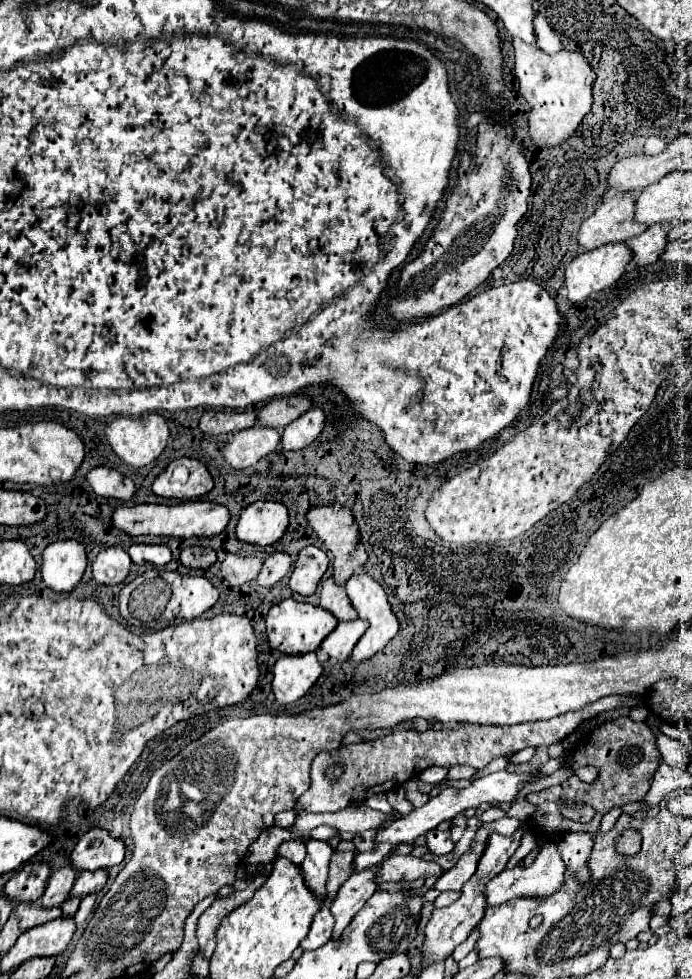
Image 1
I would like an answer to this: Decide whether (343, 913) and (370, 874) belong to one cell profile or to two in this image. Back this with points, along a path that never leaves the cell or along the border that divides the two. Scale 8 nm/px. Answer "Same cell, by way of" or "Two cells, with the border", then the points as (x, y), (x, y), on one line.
Same cell, by way of (346, 887)

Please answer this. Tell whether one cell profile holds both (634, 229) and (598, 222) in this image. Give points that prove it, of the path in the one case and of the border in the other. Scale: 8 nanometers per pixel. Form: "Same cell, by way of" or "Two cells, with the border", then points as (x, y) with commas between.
Same cell, by way of (611, 235)

